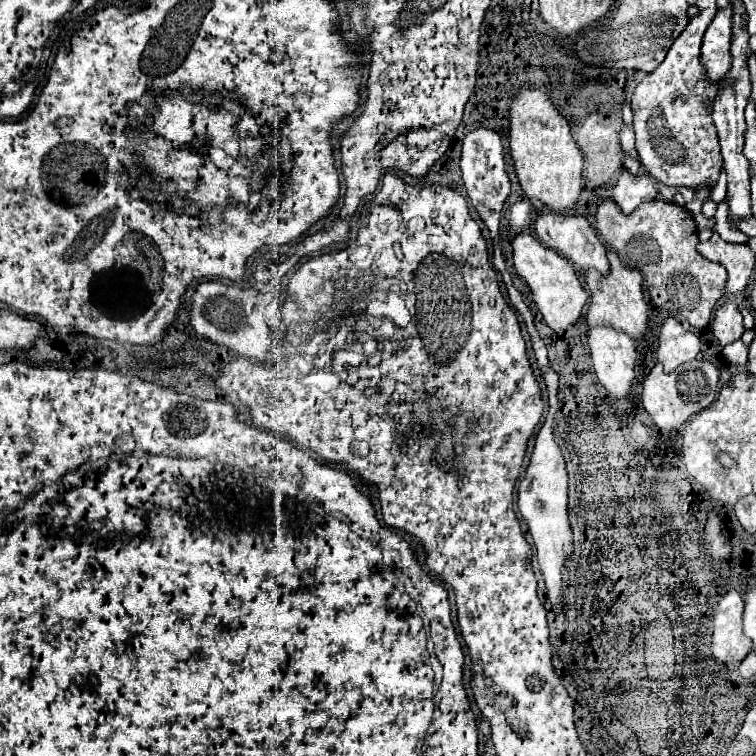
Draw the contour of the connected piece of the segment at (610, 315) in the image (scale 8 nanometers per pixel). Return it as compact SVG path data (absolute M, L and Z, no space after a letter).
M607 252L611 272L609 276L601 276L597 270L587 270L585 272L585 284L589 292L589 310L587 310L587 326L609 326L621 332L627 332L633 340L641 340L647 330L649 330L649 304L645 302L643 296L643 286L641 286L641 274L635 268L627 268L621 264L619 256L615 252Z

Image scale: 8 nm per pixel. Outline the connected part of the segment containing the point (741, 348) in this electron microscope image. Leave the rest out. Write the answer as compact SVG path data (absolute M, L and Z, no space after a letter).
M735 340L731 344L727 344L723 348L723 356L731 362L731 364L739 364L745 366L747 364L747 346L743 344L743 340Z

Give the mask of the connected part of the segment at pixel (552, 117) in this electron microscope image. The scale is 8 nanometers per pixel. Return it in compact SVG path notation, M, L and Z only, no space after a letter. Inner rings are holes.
M523 90L513 102L511 102L511 130L509 130L509 142L511 142L511 156L515 160L517 178L521 182L523 192L529 200L543 204L543 208L551 212L565 212L575 206L581 194L581 170L583 170L583 154L579 152L567 120L555 110L551 100L539 92L539 90Z

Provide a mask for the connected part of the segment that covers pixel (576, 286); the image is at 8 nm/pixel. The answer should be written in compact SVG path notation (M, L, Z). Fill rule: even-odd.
M519 234L513 240L513 260L515 260L515 268L519 276L529 284L533 292L533 300L539 312L543 314L543 320L547 322L547 326L555 332L563 332L569 326L573 326L579 320L581 310L589 298L573 266L555 250L543 246L541 240L535 238L533 234Z

